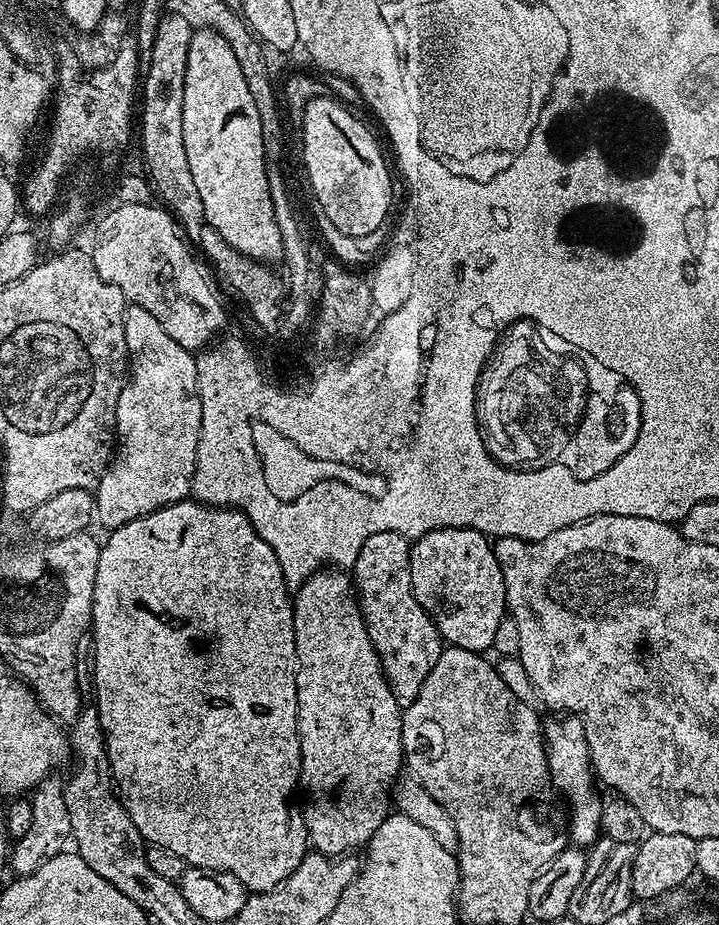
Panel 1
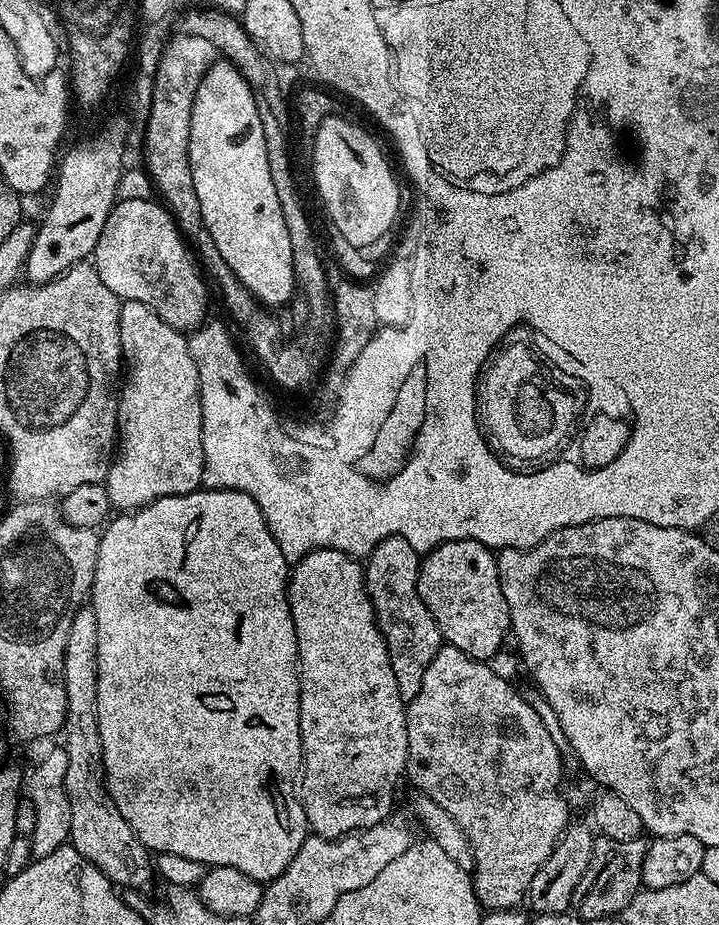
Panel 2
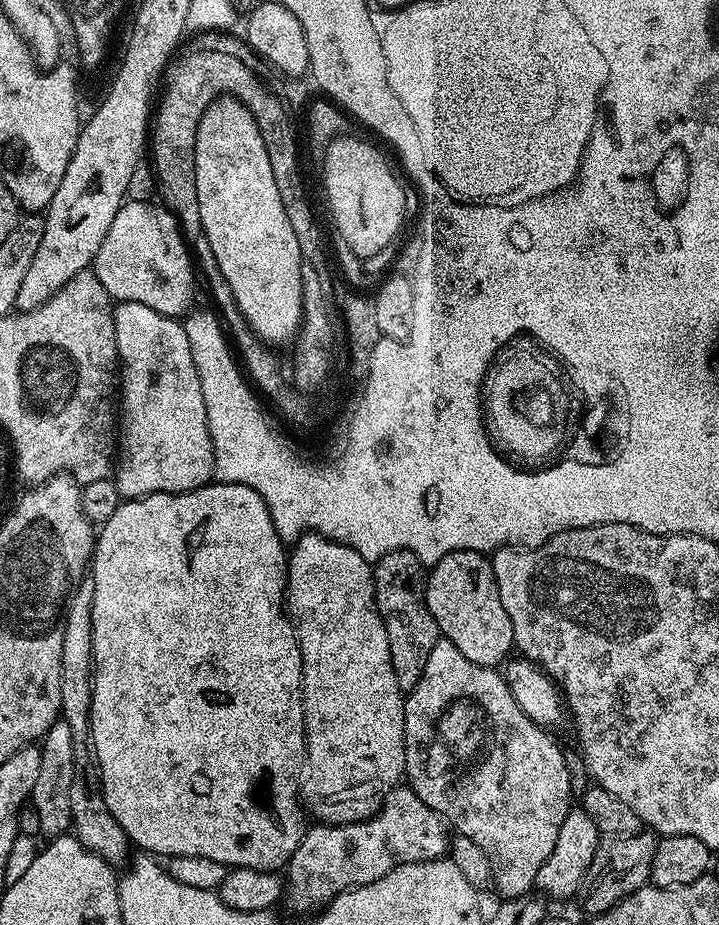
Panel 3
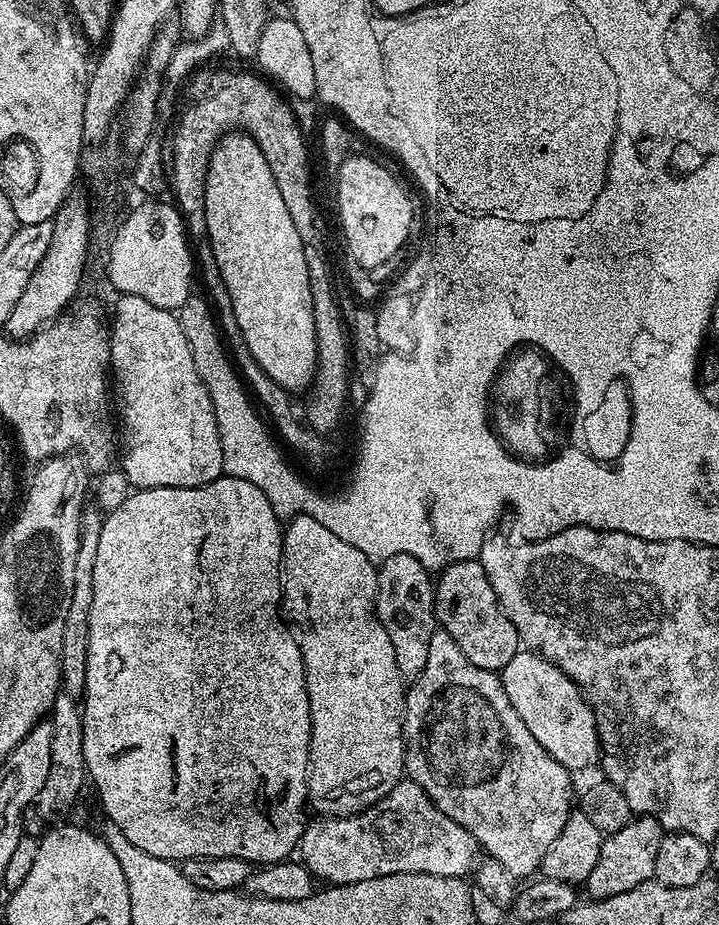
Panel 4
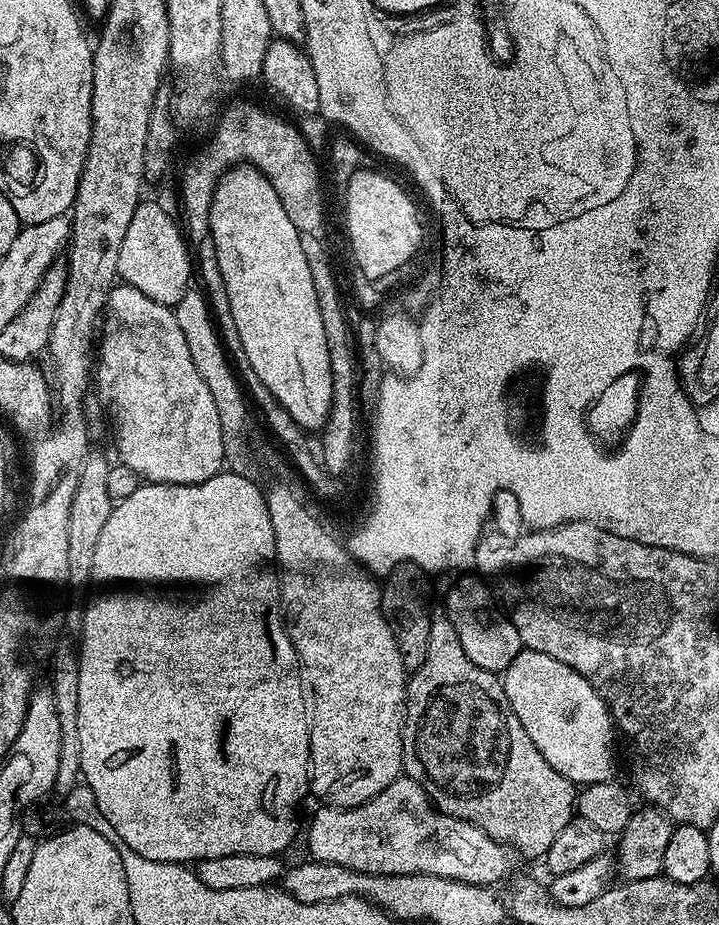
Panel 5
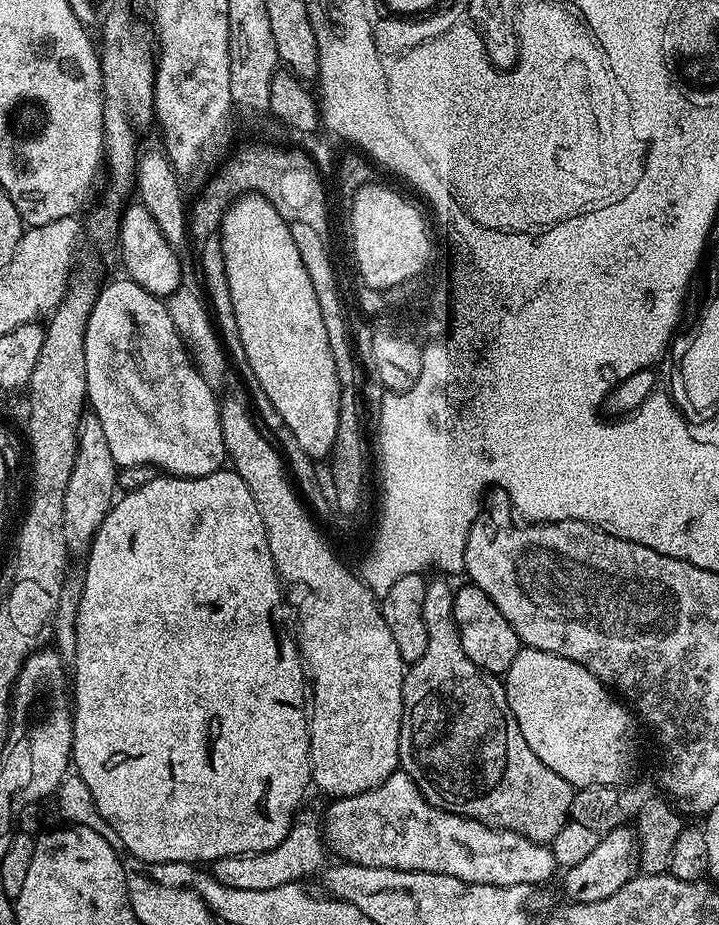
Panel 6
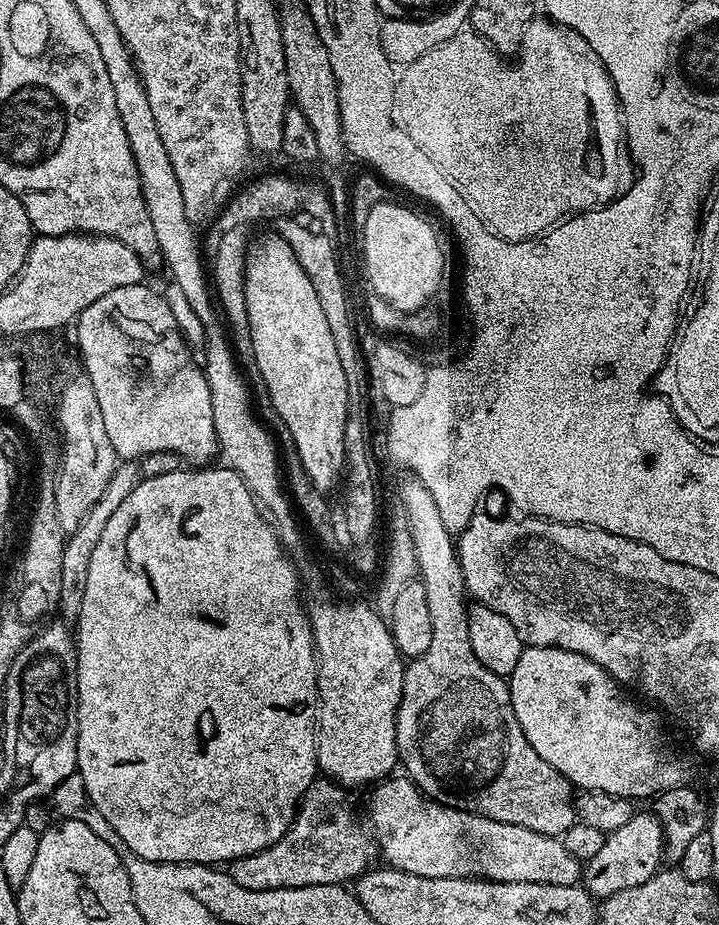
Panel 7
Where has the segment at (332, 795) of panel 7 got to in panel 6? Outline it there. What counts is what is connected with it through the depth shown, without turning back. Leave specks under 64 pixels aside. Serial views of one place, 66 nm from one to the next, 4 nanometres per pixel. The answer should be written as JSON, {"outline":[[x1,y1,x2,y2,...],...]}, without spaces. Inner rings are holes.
{"outline":[[301,811,292,821,292,829,286,839,278,842,274,850,230,854,226,858,211,861,210,871,219,884,230,886,230,890,274,890,278,886,300,884,316,871,317,875,326,864,324,852,326,853,326,841,321,817]]}

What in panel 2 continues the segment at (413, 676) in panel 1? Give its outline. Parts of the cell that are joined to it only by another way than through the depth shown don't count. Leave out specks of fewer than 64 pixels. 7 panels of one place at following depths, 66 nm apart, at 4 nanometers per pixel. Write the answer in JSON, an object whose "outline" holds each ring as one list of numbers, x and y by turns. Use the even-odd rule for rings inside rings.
{"outline":[[391,536,374,546,374,550,368,553,366,563,363,565,364,584,368,587,368,597,372,599,372,609,376,611,376,625,380,627,380,633,388,643,390,666,394,666,394,678,398,681,398,694,406,702,413,700,418,690,422,690,422,677,426,675,426,666,430,666,434,654,438,654,438,650,442,647,438,626,418,594,421,559,421,553,416,552,414,546,406,542,406,538]]}

